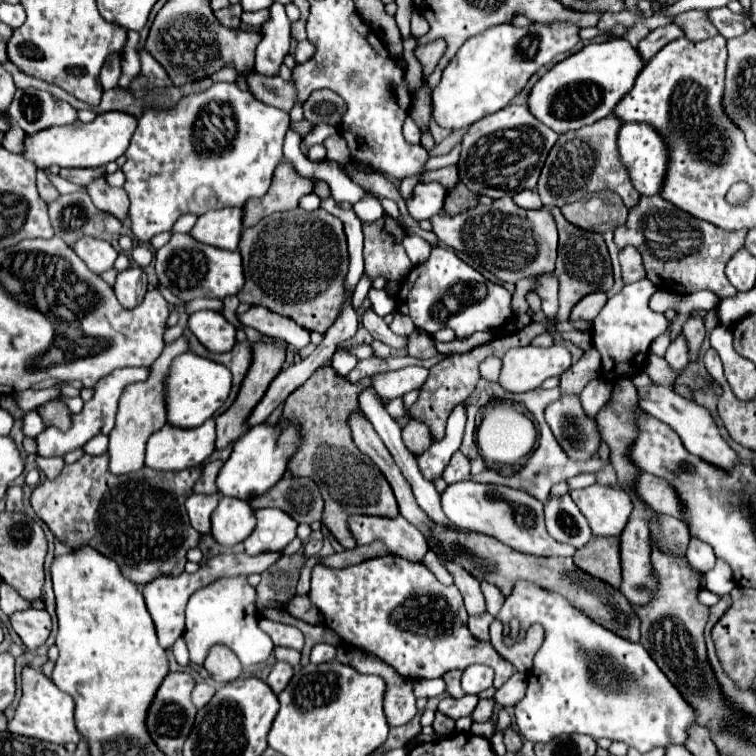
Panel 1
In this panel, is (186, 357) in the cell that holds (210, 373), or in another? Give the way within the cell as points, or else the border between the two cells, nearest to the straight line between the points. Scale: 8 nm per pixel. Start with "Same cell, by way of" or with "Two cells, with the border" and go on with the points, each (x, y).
Same cell, by way of (198, 369)

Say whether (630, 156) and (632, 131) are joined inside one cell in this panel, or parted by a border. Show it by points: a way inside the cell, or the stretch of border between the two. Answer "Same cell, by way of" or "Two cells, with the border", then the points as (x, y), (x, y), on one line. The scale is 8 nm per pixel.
Same cell, by way of (628, 144)

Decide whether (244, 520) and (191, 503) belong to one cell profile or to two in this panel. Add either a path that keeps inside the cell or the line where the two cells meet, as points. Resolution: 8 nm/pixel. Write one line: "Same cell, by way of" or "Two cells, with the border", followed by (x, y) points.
Two cells, with the border (209, 533), (211, 527), (210, 517), (212, 516), (212, 513), (215, 511), (215, 508), (217, 508), (217, 506), (219, 505), (220, 497)

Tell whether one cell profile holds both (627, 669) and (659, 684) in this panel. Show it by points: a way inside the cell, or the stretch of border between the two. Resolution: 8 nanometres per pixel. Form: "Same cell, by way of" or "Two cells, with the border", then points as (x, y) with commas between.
Same cell, by way of (657, 684)

